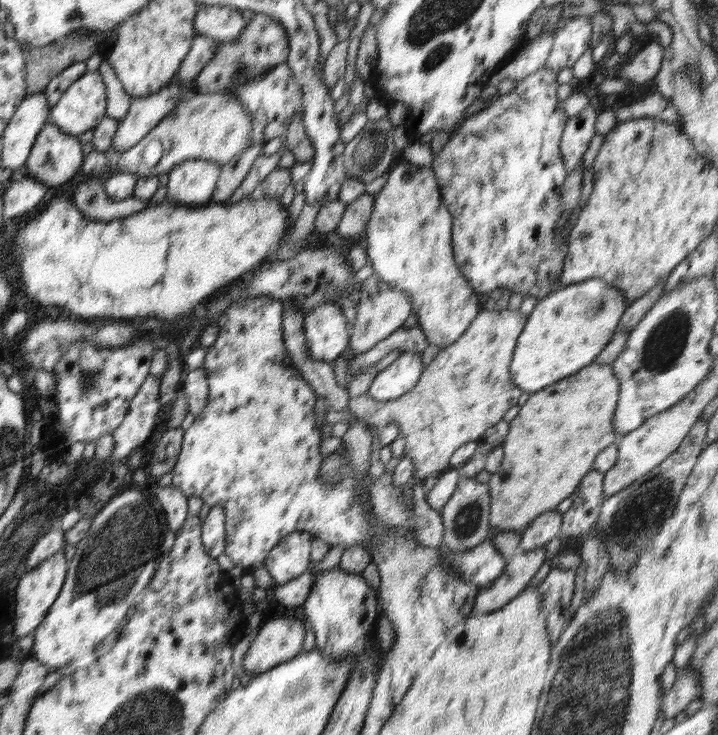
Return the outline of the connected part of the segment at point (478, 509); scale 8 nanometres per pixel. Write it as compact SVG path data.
M460 477L456 492L439 512L443 523L443 542L445 552L462 552L478 546L489 538L489 516L491 497L487 484L482 484L476 478Z

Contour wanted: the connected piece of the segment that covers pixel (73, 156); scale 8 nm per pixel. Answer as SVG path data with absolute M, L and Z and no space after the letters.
M52 114L48 115L48 121L37 136L26 162L29 175L50 187L60 186L70 181L79 171L78 168L81 168L84 156L81 141L76 136L65 133L60 127L50 122L51 120Z

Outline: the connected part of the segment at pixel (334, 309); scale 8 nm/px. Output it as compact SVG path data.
M338 303L313 306L303 320L309 355L335 364L350 342L349 325Z

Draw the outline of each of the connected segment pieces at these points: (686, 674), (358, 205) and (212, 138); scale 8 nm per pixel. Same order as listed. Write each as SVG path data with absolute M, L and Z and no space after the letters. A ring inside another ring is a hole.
M688 667L680 674L677 674L676 680L668 690L666 696L662 697L660 709L666 719L675 717L678 713L684 711L692 700L701 696L701 676Z
M362 193L356 200L346 205L344 214L335 228L342 240L349 241L348 238L357 236L365 230L368 219L372 214L375 196L376 194L372 196L368 193Z
M196 35L193 40L189 54L176 71L175 80L183 88L176 109L172 111L171 116L168 115L152 128L138 144L113 161L113 170L143 177L170 172L177 164L192 159L214 161L222 166L251 147L252 120L236 96L226 89L206 94L196 91L194 80L204 65L216 55L214 51L217 42L202 35ZM151 140L160 140L163 148L162 157L154 167L148 167L142 156L144 148Z

